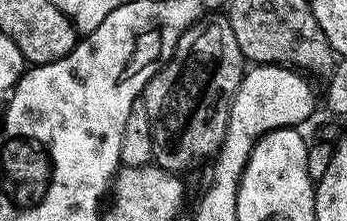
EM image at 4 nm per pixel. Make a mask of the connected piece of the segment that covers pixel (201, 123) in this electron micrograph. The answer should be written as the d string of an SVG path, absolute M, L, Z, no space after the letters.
M196 22L182 34L174 56L142 92L141 102L146 104L152 125L153 162L165 171L183 173L217 156L226 140L230 106L244 74L244 60L229 22L210 22Z

